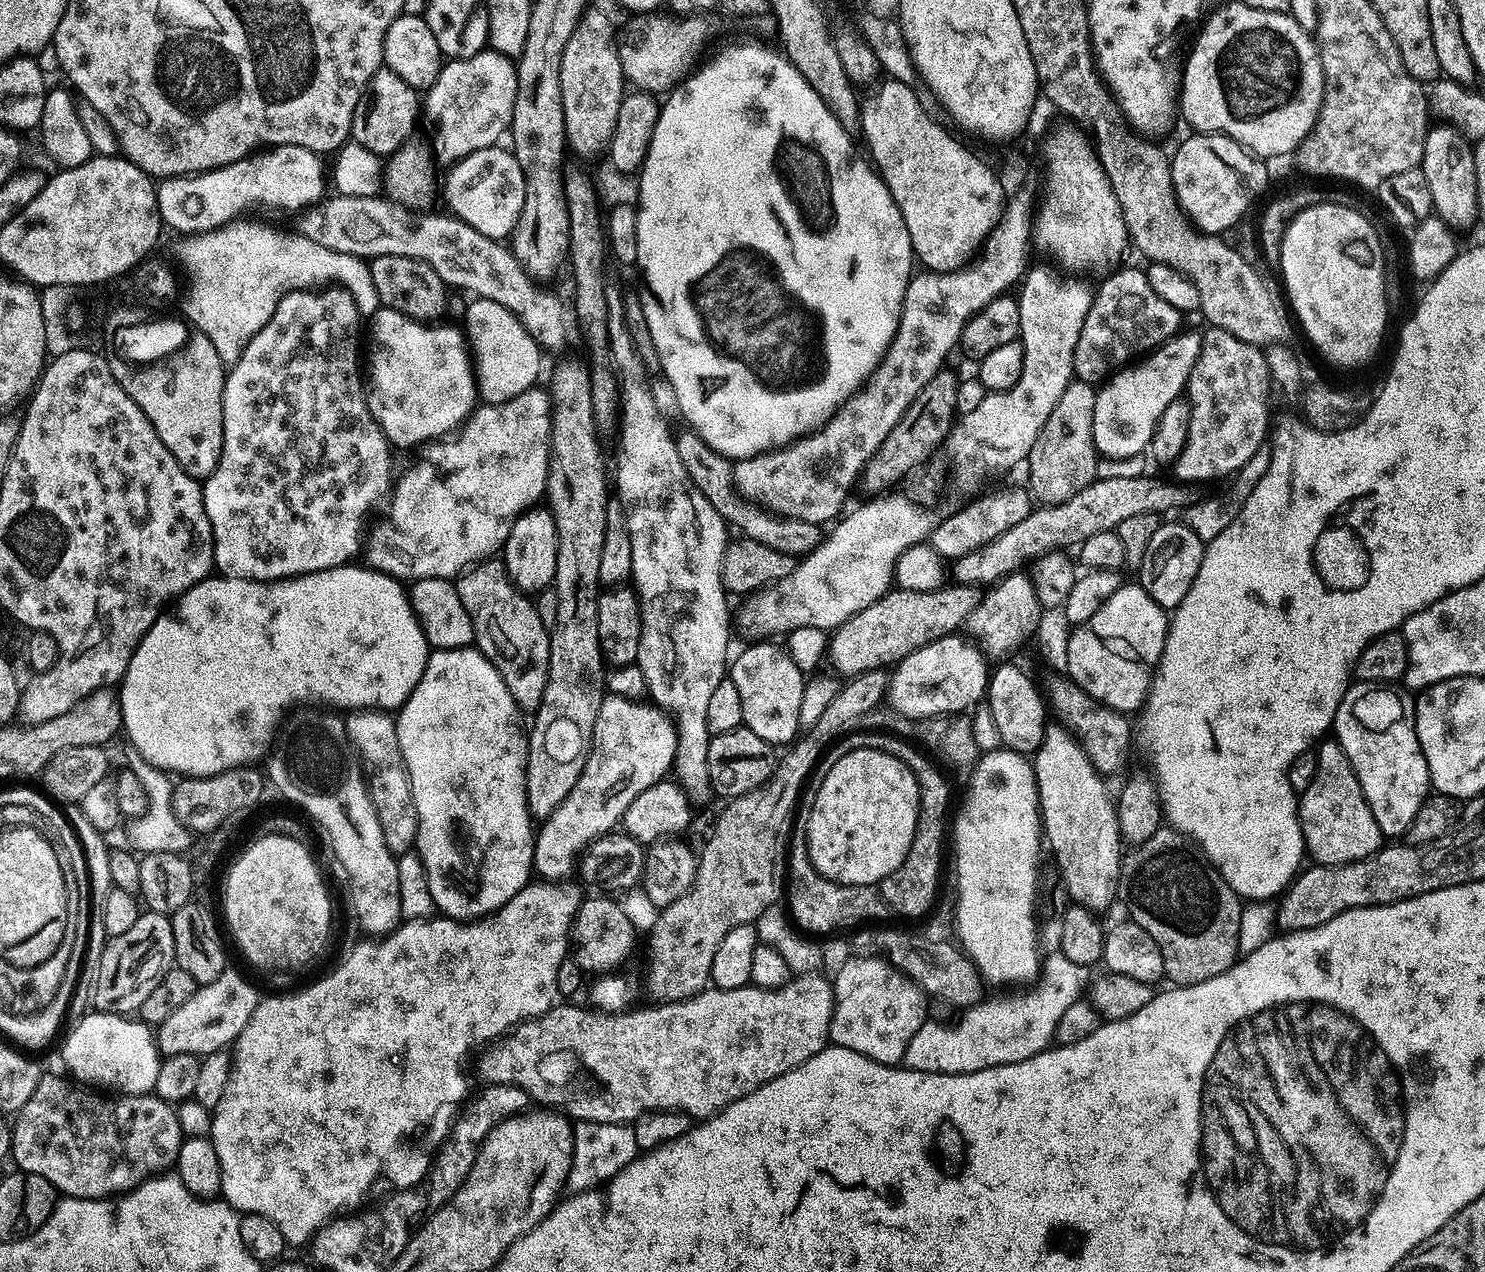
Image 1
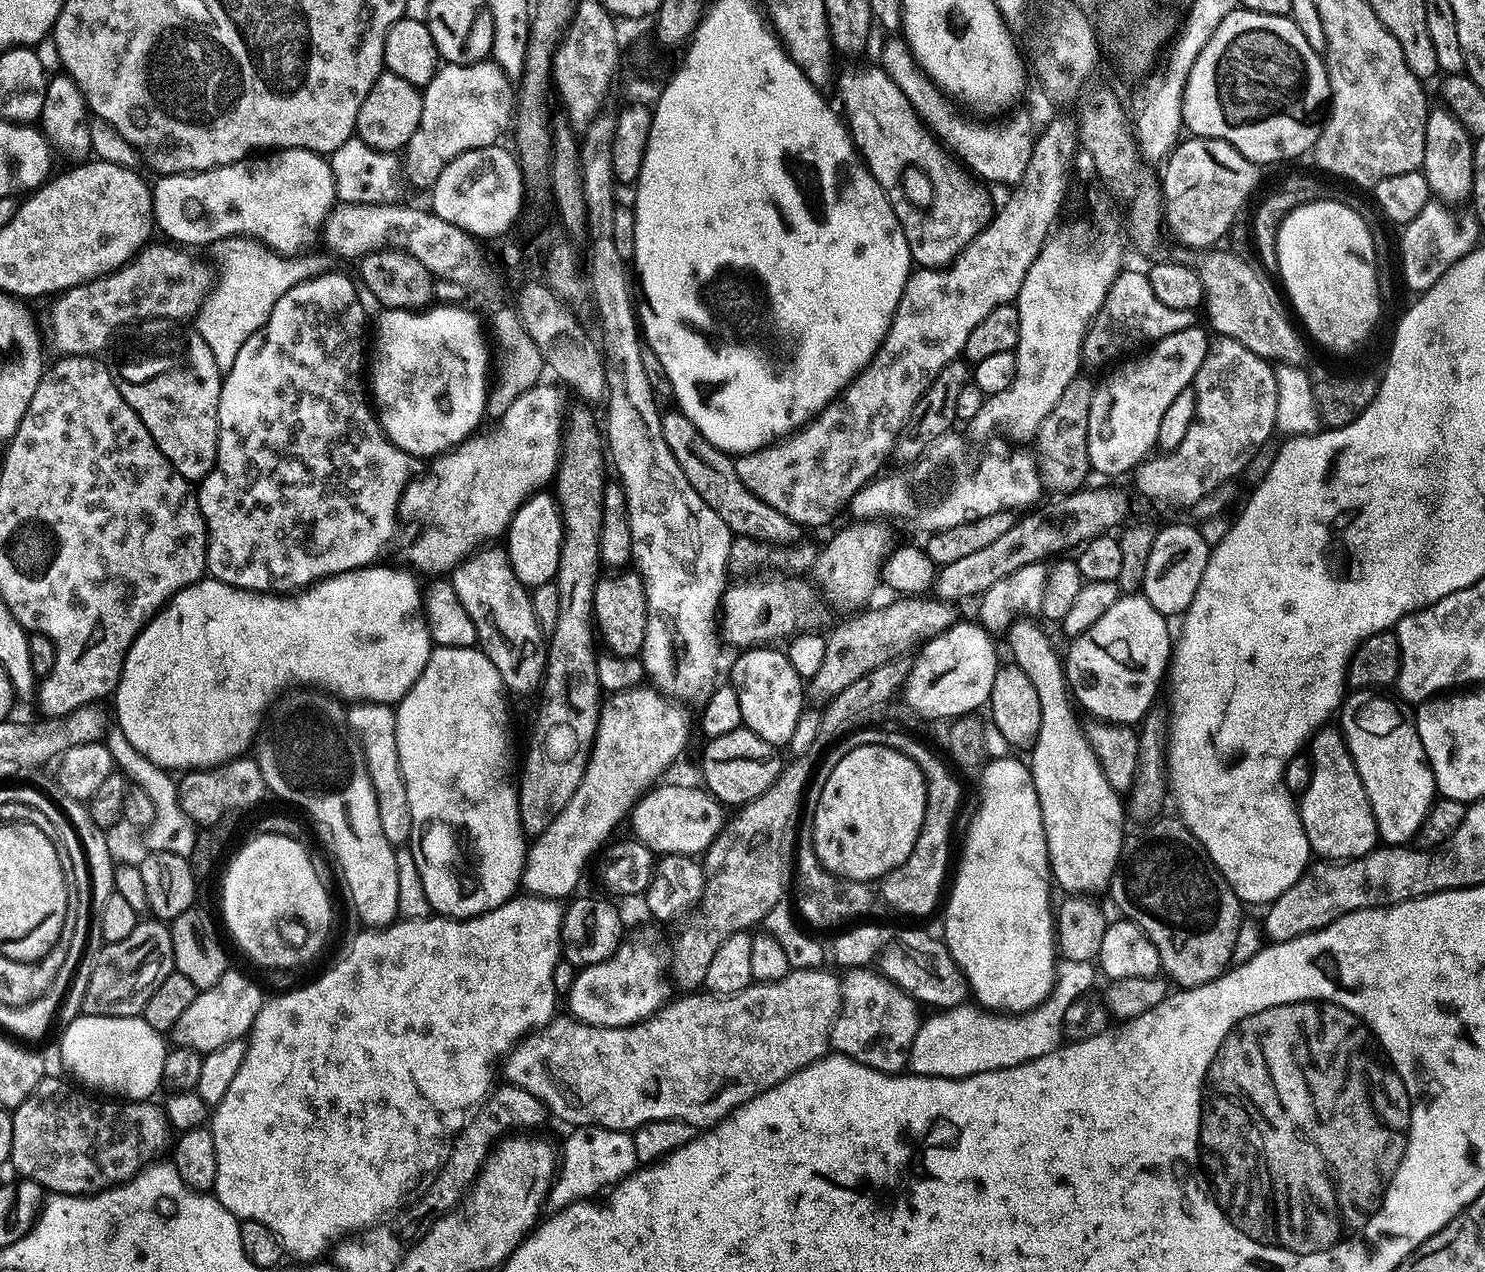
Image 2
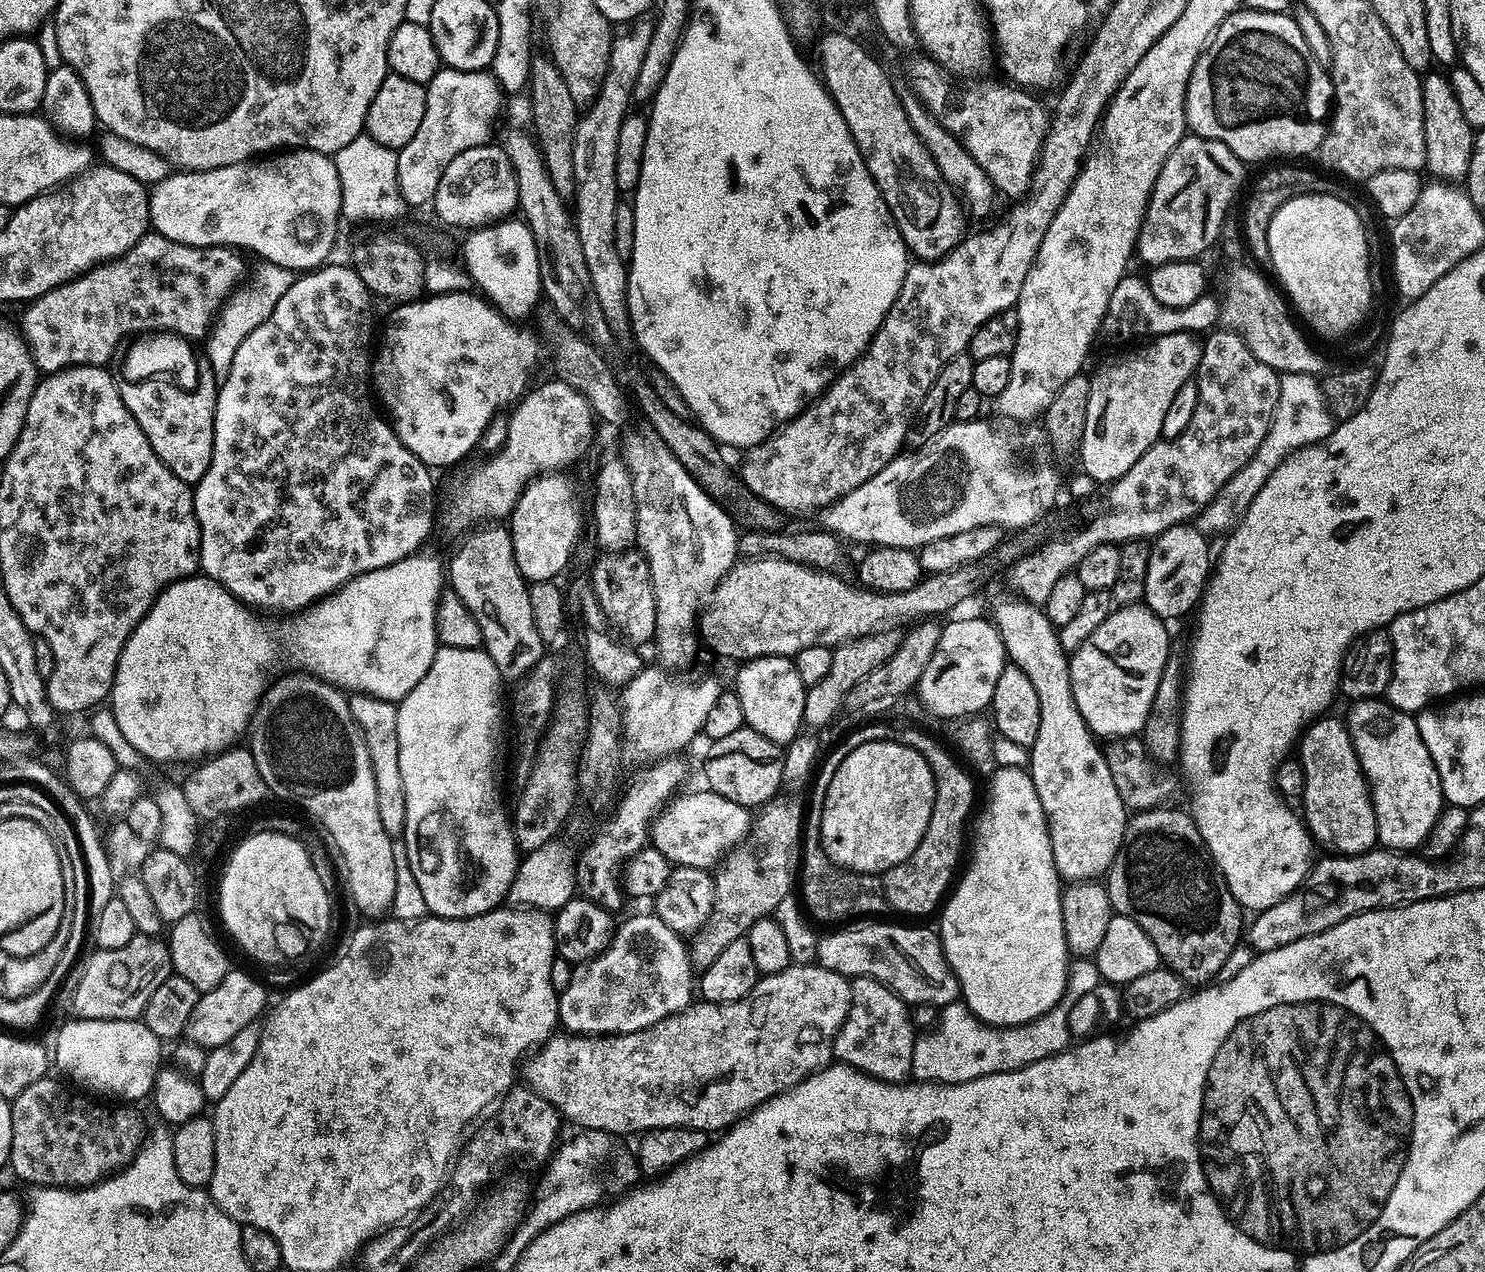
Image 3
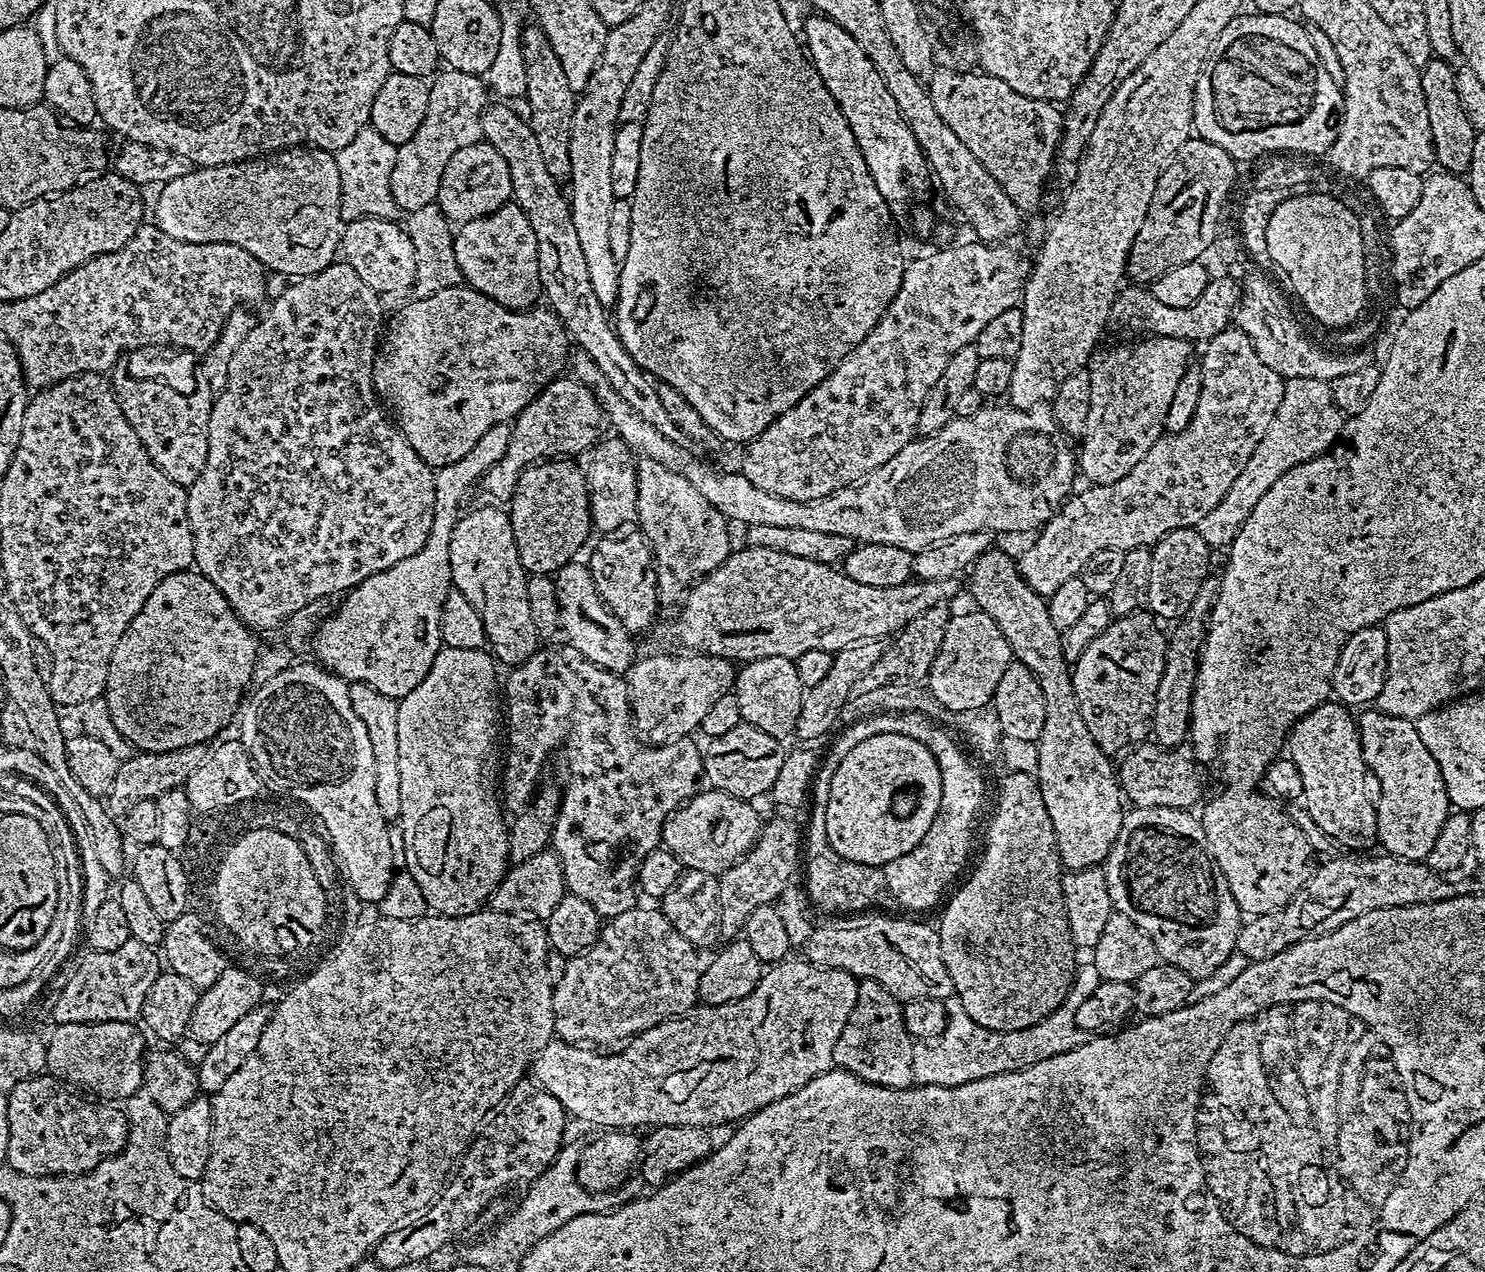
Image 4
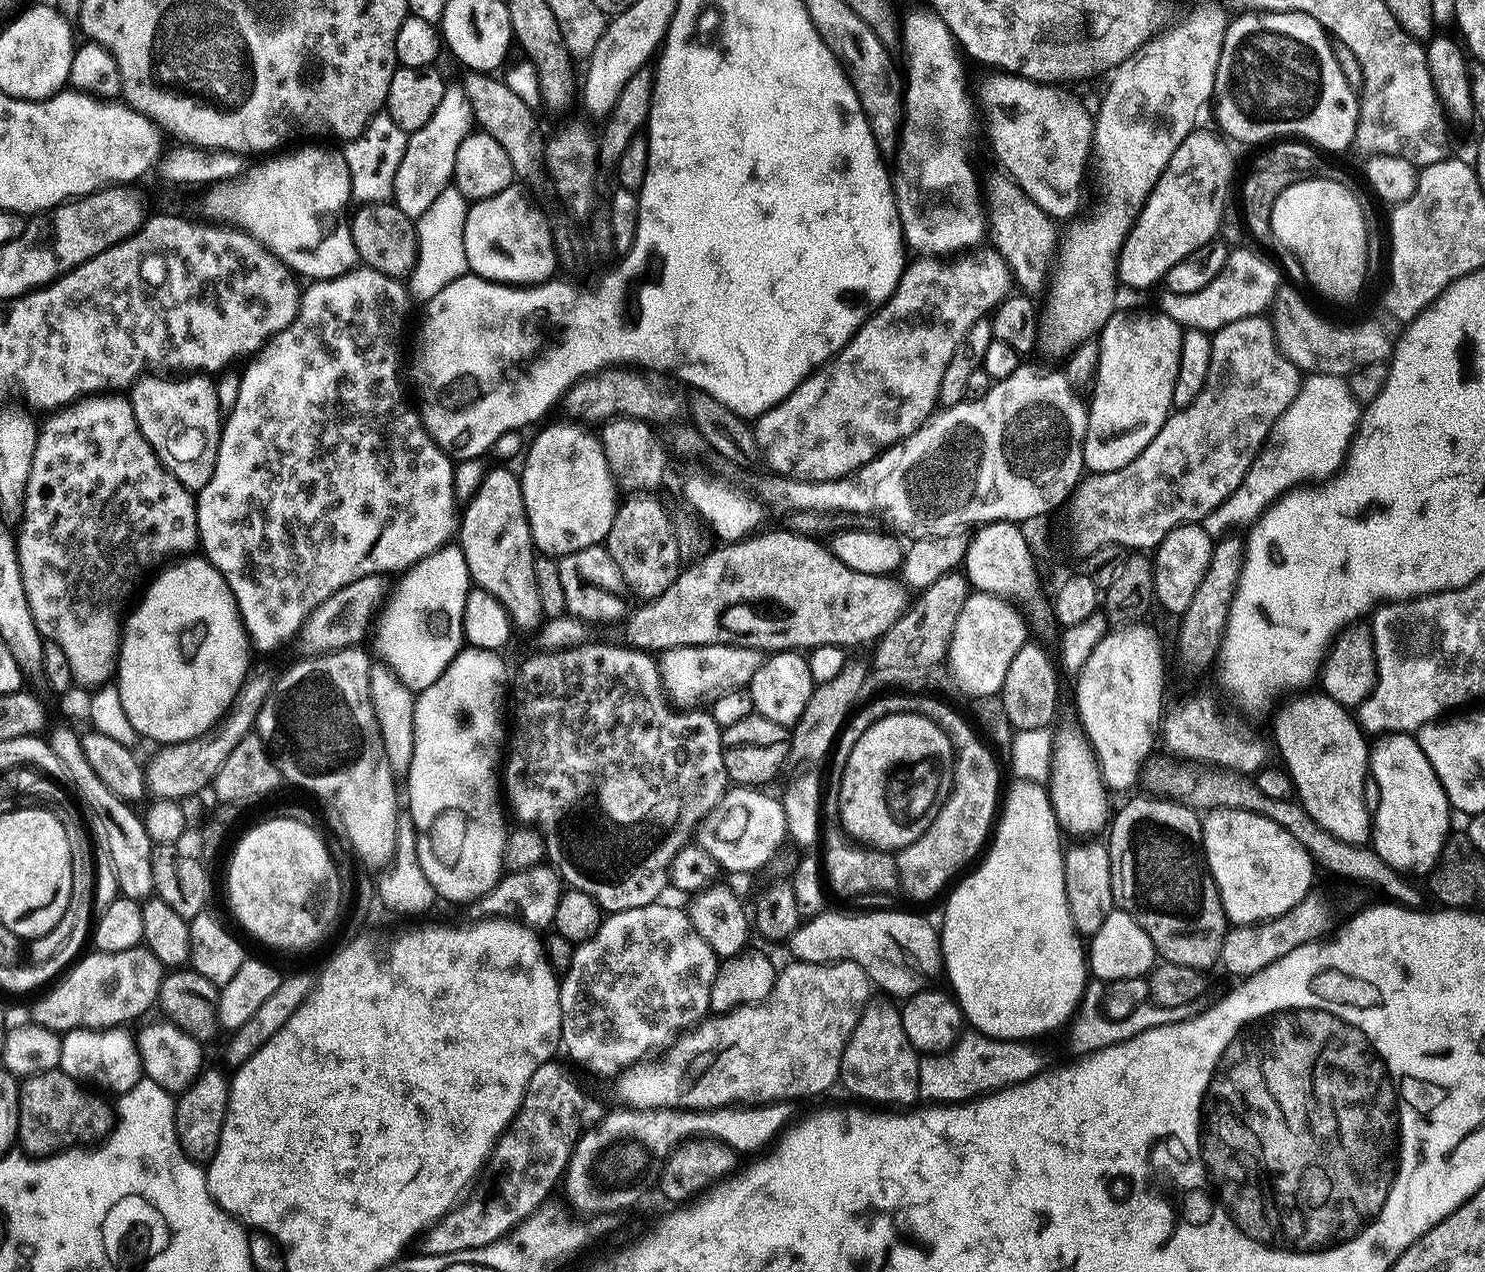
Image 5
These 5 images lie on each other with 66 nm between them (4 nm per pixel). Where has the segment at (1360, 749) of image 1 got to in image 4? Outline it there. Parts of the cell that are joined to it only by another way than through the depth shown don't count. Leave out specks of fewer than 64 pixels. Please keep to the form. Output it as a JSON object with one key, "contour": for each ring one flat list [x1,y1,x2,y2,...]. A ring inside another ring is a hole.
{"contour":[[1379,710,1361,712,1364,713,1358,716,1358,729,1364,763,1367,771,1374,777,1375,787,1376,784,1380,787,1380,800,1378,796,1375,801,1376,840,1389,856,1398,856,1401,860,1427,861,1430,850,1434,850,1434,838,1438,838,1438,830,1442,830,1442,822,1446,822,1450,811,1442,770,1438,770,1438,762,1434,762,1434,754,1426,750,1426,745,1416,729,1416,721,1391,716]]}

